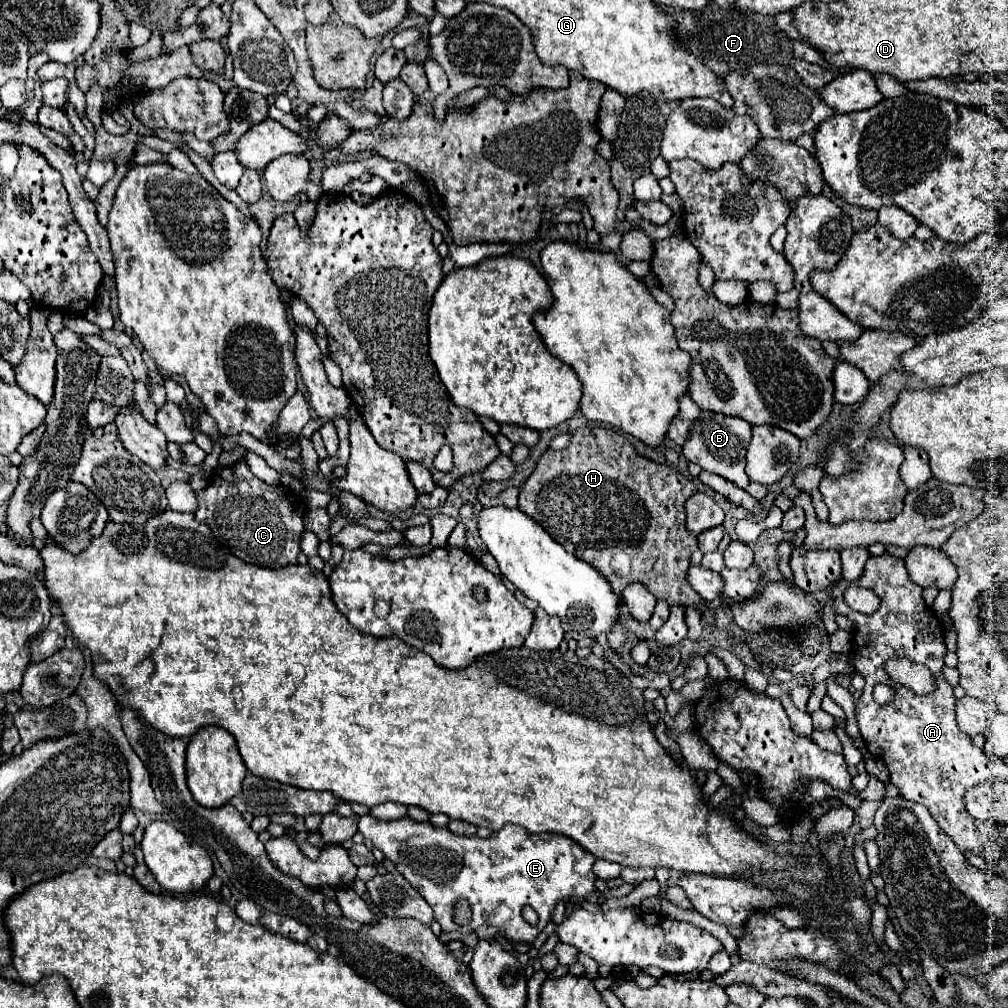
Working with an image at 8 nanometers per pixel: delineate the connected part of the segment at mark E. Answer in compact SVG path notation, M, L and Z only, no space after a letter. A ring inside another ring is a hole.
M370 815L360 817L360 833L364 839L370 839L376 849L384 853L386 859L390 859L396 869L410 881L410 885L428 901L428 905L434 911L434 919L440 923L442 931L460 931L460 933L472 933L476 927L482 925L492 925L502 931L506 931L514 941L524 941L532 943L538 933L548 925L550 915L554 911L554 905L558 899L564 897L584 897L588 893L594 893L594 881L596 875L592 873L594 865L594 855L590 855L584 847L568 839L566 835L532 835L524 827L518 825L506 825L500 831L492 833L486 839L480 837L464 837L464 835L454 835L448 829L434 829L430 823L416 823L408 817L396 819L396 821L378 821ZM466 897L472 907L472 921L466 927L460 927L452 921L452 907L456 899ZM524 905L534 907L538 913L540 921L536 927L528 925L520 911Z

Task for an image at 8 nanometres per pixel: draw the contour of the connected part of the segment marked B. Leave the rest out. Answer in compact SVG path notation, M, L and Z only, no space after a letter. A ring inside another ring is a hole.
M700 411L698 419L694 421L690 439L682 447L682 455L688 461L700 465L704 471L716 473L724 479L730 479L738 487L746 489L750 483L750 479L744 471L748 441L750 441L750 425L746 421L742 421L738 417L726 417L720 413L712 413L712 411Z

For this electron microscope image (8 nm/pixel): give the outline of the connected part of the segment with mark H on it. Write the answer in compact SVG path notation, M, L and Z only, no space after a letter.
M600 425L574 431L568 447L562 451L542 453L534 473L520 489L518 509L538 521L566 551L598 569L618 597L626 585L642 583L656 599L666 601L670 607L696 607L704 617L710 617L712 611L686 581L686 569L690 567L690 555L696 551L698 539L686 529L684 503L696 491L698 487L692 479L682 477L670 465L660 465L640 457L622 433Z

